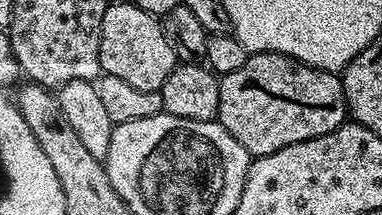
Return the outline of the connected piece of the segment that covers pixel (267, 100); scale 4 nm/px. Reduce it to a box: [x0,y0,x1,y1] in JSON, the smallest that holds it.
[218,52,349,157]

